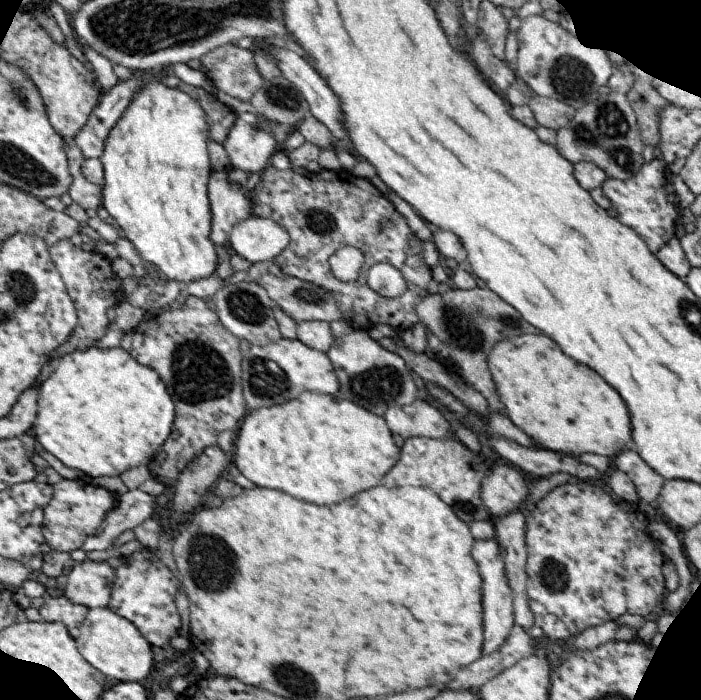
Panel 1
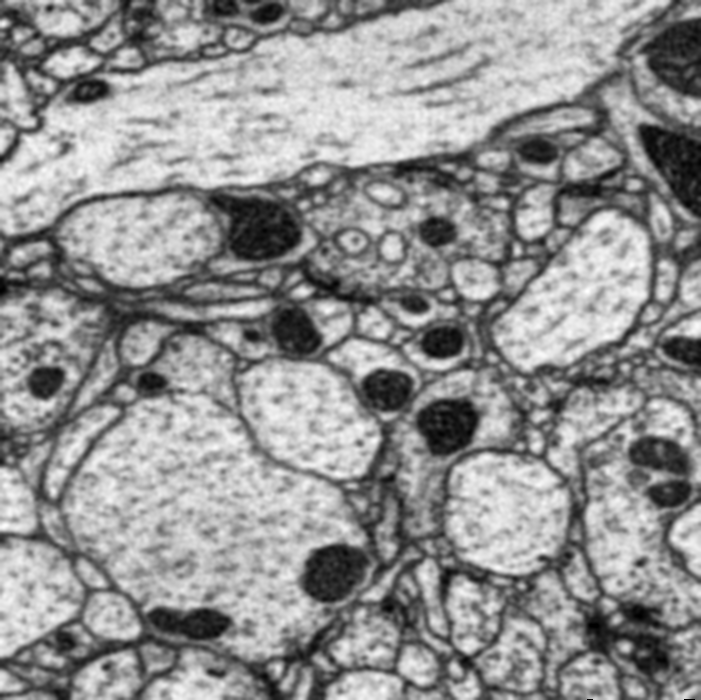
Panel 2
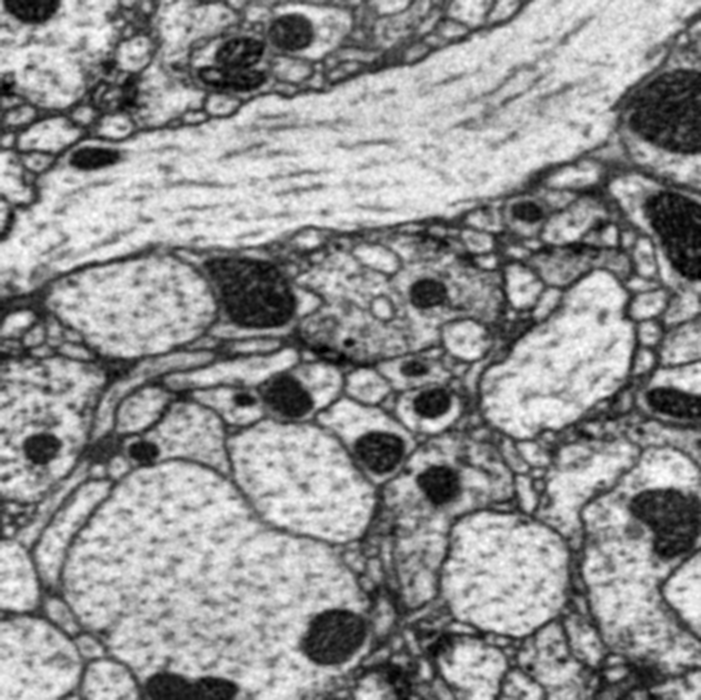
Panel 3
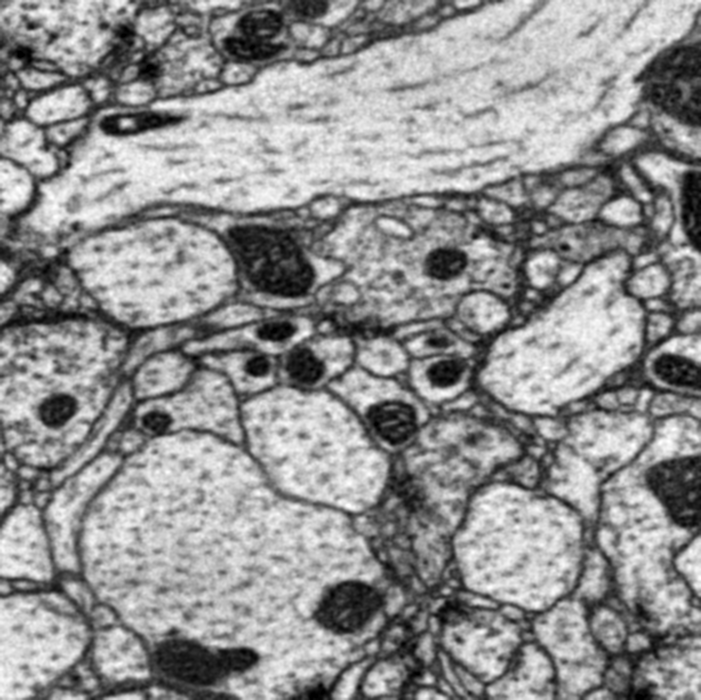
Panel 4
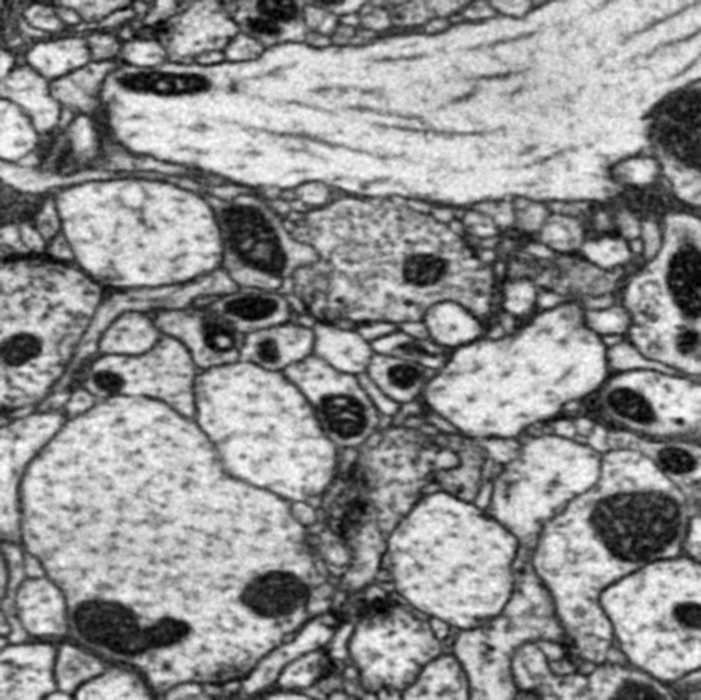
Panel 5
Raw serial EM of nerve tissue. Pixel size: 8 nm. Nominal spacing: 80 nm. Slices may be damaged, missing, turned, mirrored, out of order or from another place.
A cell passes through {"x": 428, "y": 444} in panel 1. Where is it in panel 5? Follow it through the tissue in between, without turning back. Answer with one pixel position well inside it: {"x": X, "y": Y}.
{"x": 168, "y": 373}

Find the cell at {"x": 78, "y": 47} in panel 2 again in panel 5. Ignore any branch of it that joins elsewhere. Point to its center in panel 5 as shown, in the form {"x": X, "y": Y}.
{"x": 53, "y": 60}

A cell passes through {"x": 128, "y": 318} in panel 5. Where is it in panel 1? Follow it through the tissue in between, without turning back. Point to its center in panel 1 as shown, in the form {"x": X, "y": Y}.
{"x": 503, "y": 490}

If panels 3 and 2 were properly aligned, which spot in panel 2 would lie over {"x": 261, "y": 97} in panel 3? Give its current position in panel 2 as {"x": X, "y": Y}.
{"x": 274, "y": 32}

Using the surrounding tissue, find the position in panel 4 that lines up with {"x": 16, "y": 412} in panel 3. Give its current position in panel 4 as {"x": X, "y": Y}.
{"x": 33, "y": 377}

